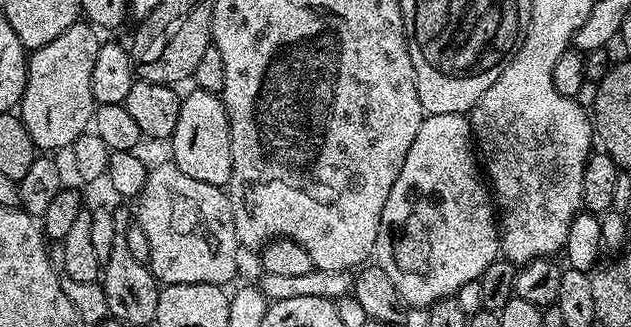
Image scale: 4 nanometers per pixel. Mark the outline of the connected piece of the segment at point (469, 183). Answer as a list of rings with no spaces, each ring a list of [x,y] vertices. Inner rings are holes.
[[[455,113],[426,115],[419,125],[419,133],[415,133],[415,141],[411,141],[407,161],[403,161],[403,169],[399,169],[395,185],[391,185],[387,205],[383,205],[375,248],[376,266],[381,267],[387,277],[391,277],[395,293],[399,293],[406,308],[427,309],[440,299],[456,296],[461,285],[480,280],[483,269],[499,258],[500,251],[499,219],[475,154],[470,120],[465,115]]]

